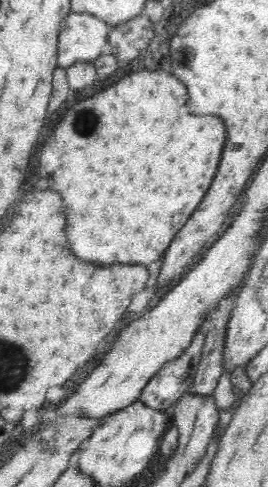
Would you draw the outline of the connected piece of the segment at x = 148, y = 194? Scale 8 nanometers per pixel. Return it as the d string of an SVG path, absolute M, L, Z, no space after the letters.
M163 70L127 74L113 86L77 102L63 115L39 150L39 174L63 196L67 240L75 256L89 262L151 264L193 214L207 192L223 150L223 122L215 116L193 116L185 108L187 88Z

